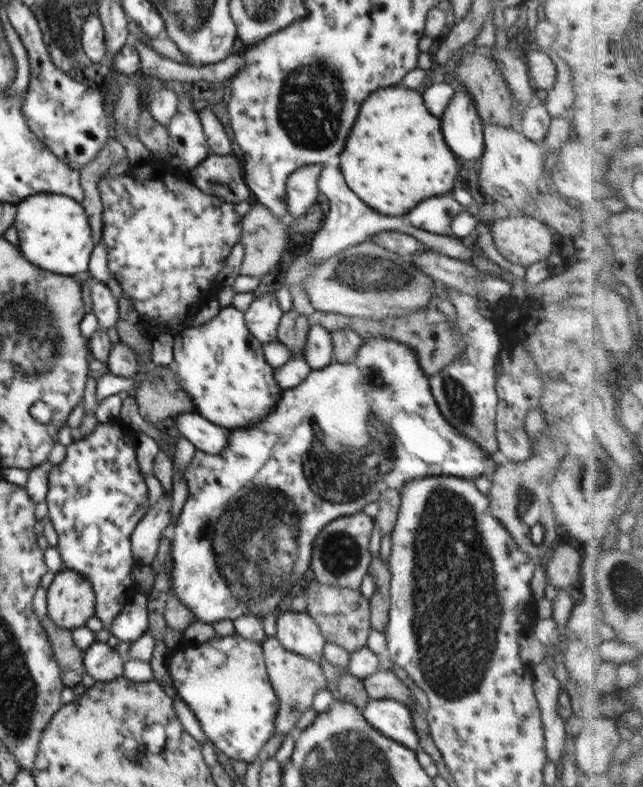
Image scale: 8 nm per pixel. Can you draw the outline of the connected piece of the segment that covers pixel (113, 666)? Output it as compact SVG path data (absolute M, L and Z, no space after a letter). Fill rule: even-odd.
M96 641L84 650L83 665L94 680L110 682L123 676L125 659L106 643Z

